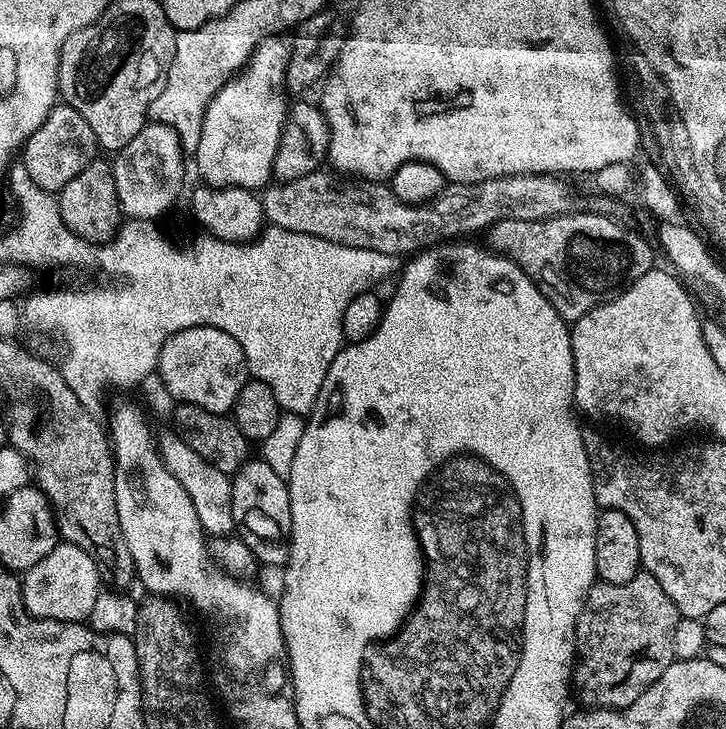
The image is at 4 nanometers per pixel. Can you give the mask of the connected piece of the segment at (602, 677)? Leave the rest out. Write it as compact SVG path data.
M641 570L634 578L630 578L630 582L622 582L621 584L605 584L603 582L593 584L592 589L588 591L588 597L584 599L584 608L580 612L580 617L576 623L576 654L578 663L574 668L574 688L575 691L576 688L580 691L580 700L584 703L581 705L591 706L592 708L625 708L633 704L654 682L658 682L658 678L662 678L664 671L676 659L674 632L678 627L680 619L680 611L674 606L674 602L670 602L666 590L662 590L662 586L658 586L658 578L654 578L648 572Z

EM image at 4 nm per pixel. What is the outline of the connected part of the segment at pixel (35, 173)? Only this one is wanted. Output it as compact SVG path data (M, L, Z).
M60 102L50 110L46 122L30 134L30 138L22 146L22 163L26 174L34 178L34 183L42 186L42 190L59 194L77 174L82 174L92 160L97 159L98 145L94 138L94 130L86 123L86 118L78 114L68 104Z

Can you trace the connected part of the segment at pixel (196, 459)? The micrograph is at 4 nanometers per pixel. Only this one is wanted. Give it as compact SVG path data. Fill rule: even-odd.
M168 430L164 437L161 435L158 447L166 470L170 470L170 474L174 474L178 482L182 482L182 490L190 494L190 502L194 502L198 522L204 527L205 533L212 538L233 535L236 523L232 509L232 482L229 473L218 470L218 466L210 466L206 458L194 454L194 450L190 450L190 446L186 446L186 442L182 442L182 438L176 435L175 431Z

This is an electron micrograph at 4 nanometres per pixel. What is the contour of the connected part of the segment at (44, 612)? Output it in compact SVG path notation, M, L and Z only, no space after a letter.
M57 542L54 550L42 558L42 562L23 573L22 591L26 610L30 616L43 620L75 624L87 621L90 610L94 610L94 601L102 591L100 576L100 565L90 558L90 554L86 554L86 550L78 550L78 546L73 544Z

